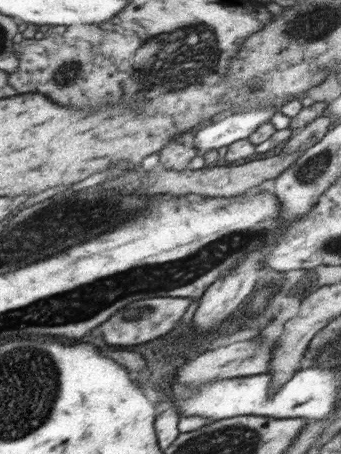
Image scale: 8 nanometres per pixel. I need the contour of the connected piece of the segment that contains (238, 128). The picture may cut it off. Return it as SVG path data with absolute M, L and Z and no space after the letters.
M255 106L241 112L233 112L225 119L213 120L196 131L193 146L199 154L209 149L219 149L241 138L247 138L260 125L278 111L278 106Z

